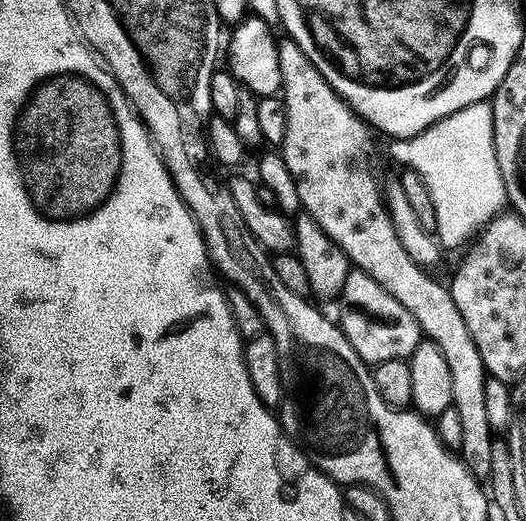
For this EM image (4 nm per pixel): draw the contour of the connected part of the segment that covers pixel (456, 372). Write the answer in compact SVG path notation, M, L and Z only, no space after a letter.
M282 40L277 50L281 76L284 78L283 98L285 97L285 142L279 146L279 152L287 163L287 171L291 171L291 175L295 177L300 208L305 208L302 210L311 219L315 219L315 223L319 223L319 227L323 227L329 238L349 256L350 266L371 275L371 279L375 279L375 283L379 283L383 291L387 291L387 295L395 295L395 299L399 299L399 303L403 303L403 307L407 307L407 311L415 315L422 334L434 341L439 351L443 351L443 359L447 359L447 367L451 367L451 380L455 387L453 408L459 411L463 422L463 447L459 456L471 475L475 475L482 483L488 482L495 434L493 425L489 422L491 381L485 372L483 355L479 355L479 347L475 347L475 339L471 339L471 331L467 331L467 323L459 312L459 307L455 307L450 286L440 285L430 276L430 272L418 266L399 241L383 196L382 182L377 182L377 173L373 170L373 152L377 149L373 142L375 130L328 83L321 80L319 71L295 42Z

